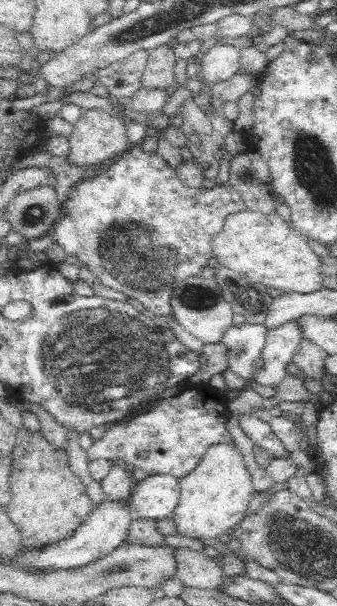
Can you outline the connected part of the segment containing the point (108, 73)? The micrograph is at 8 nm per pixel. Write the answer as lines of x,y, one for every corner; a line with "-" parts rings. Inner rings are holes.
138,50
125,60
98,69
97,82
108,88
111,97
132,97
142,88
143,72
149,59
149,51

